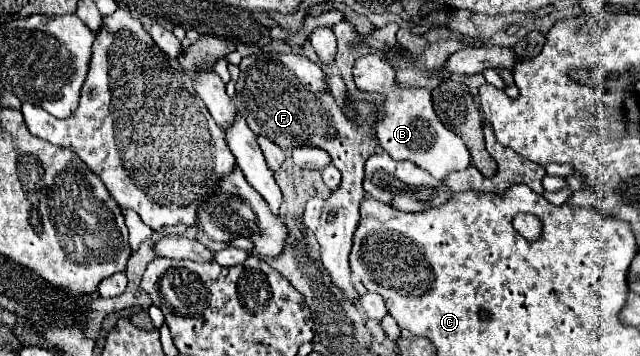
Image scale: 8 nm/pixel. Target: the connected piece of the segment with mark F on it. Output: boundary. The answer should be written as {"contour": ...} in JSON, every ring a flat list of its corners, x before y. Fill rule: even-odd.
{"contour":[[262,53,262,55,248,55,240,63,240,77,236,83,236,109,238,113,246,119,248,127,256,135,264,135,272,139,276,145,280,145,284,151,290,151,290,147,296,145,310,145,310,147,320,147,324,149,330,157,332,163,340,169,342,173,342,183,340,187,323,200,313,197,306,203,304,211,304,225,316,235,320,243,320,261,322,267,328,271,332,285,336,285,342,291,342,297,350,303,358,301,358,293,350,281,350,265,348,265,348,253,352,247,352,235,356,231,356,223,360,219,358,205,360,199,364,199,364,189,362,189,362,179,364,179,364,163,366,159,376,153,376,135,372,135,372,119,376,119,376,105,364,103,364,101,350,101,352,107,356,107,356,123,348,123,344,115,340,115,340,109,336,103,332,103,332,97,328,95,326,87,306,87,306,57,304,55,282,55,282,53]]}

